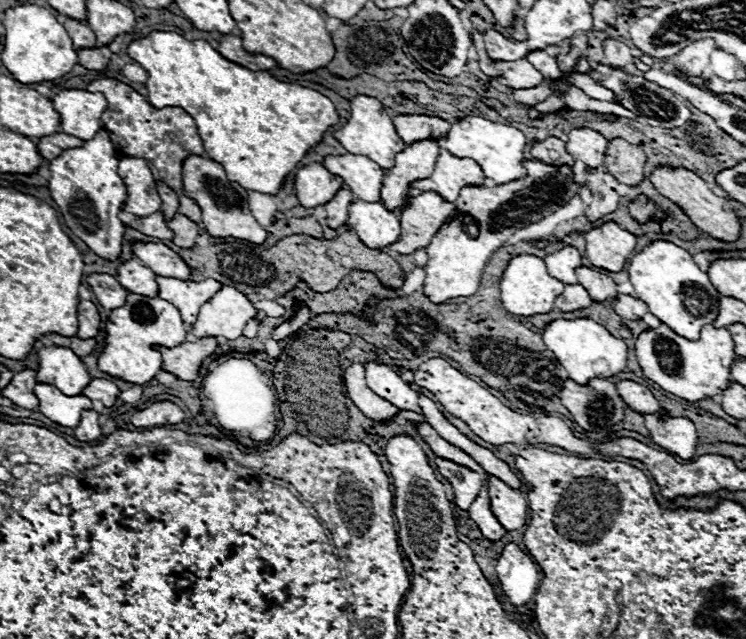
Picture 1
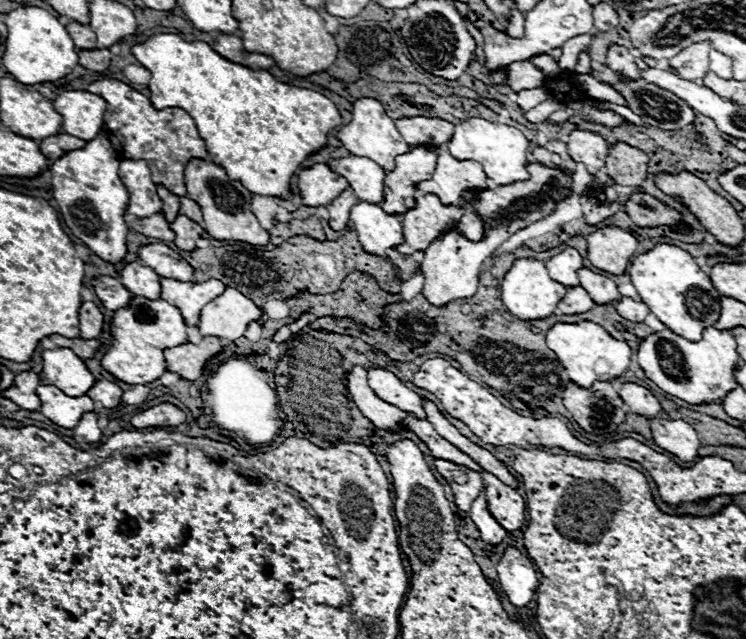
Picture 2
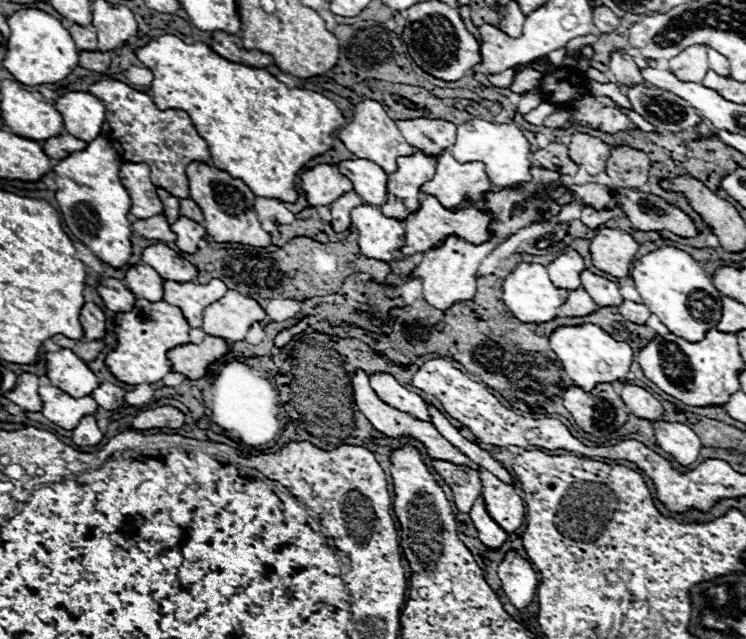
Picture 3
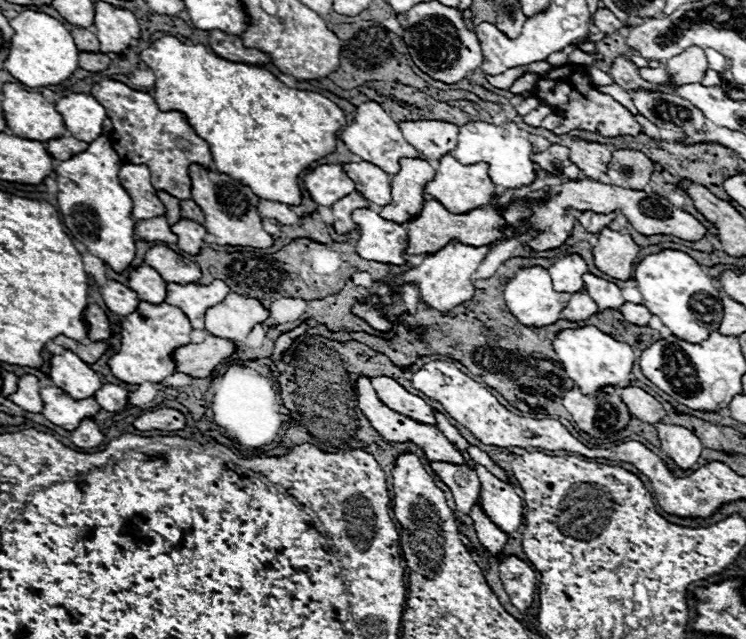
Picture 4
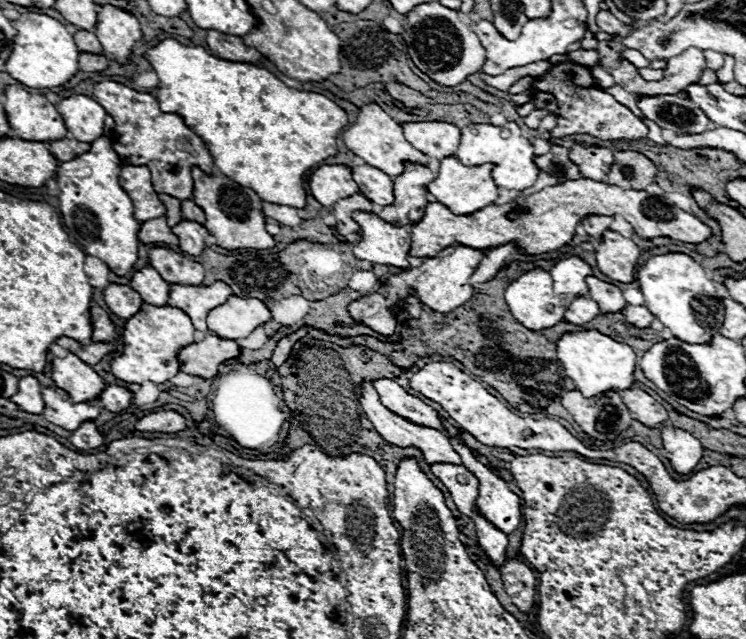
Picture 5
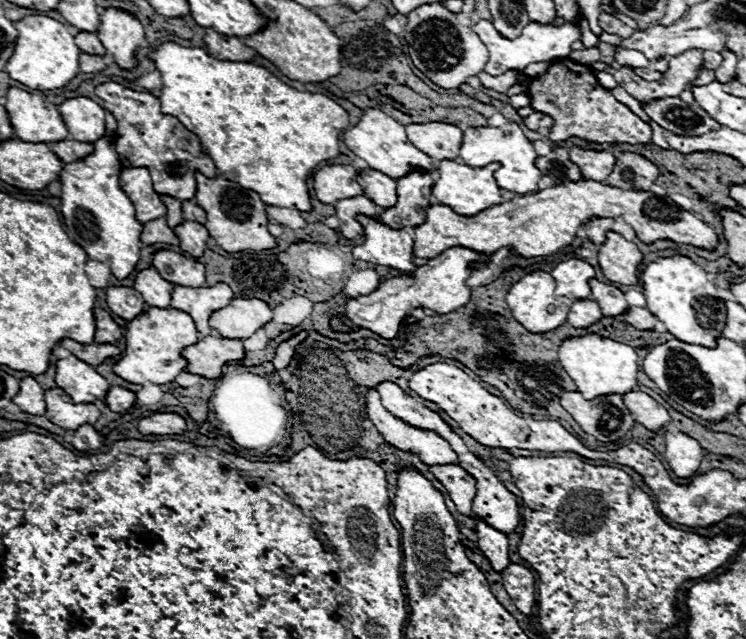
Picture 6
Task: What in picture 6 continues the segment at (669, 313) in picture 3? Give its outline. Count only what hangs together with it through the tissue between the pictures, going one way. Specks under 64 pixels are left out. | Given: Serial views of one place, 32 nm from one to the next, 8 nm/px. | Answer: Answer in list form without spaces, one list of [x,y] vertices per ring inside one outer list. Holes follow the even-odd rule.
[[[666,256],[646,264],[640,272],[646,296],[646,308],[668,328],[668,332],[688,344],[714,346],[726,324],[726,306],[718,298],[718,288],[706,278],[706,272],[688,256]]]

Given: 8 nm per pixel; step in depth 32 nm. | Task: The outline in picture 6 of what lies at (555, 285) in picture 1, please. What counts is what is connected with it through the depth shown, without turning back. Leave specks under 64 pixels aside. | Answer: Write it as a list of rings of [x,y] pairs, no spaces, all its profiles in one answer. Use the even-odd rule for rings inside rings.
[[[534,270],[534,272],[526,274],[524,278],[520,278],[516,284],[512,284],[508,288],[506,302],[512,310],[512,316],[530,332],[548,332],[548,330],[554,330],[556,326],[564,324],[566,314],[572,306],[570,298],[554,294],[554,278],[542,270]]]

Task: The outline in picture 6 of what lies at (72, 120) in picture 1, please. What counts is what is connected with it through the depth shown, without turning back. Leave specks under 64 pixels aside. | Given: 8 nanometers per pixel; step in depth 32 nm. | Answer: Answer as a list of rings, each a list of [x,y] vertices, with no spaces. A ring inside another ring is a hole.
[[[86,96],[68,98],[62,104],[58,104],[58,112],[62,114],[62,120],[70,136],[78,142],[92,144],[106,132],[106,122],[104,122],[106,112],[92,98]]]

